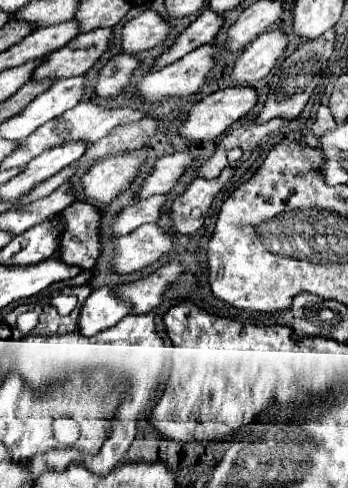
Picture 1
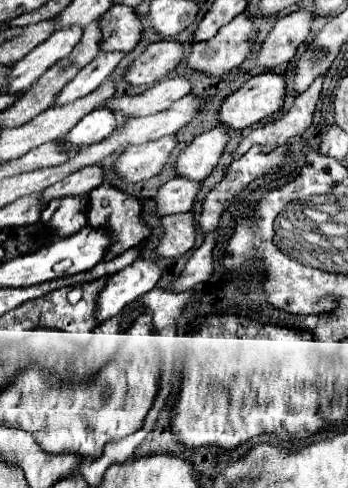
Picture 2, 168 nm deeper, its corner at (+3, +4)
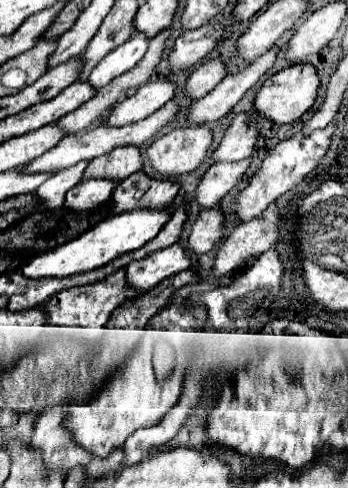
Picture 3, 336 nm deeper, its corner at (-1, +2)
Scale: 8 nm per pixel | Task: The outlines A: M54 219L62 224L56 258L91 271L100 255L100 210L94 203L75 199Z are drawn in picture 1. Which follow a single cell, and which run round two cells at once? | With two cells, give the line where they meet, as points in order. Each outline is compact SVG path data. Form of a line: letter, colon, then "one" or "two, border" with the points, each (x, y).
A: one

